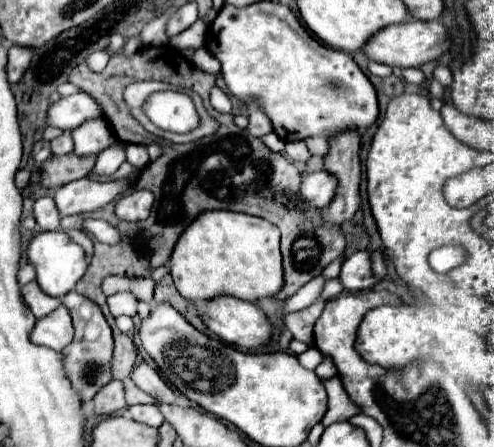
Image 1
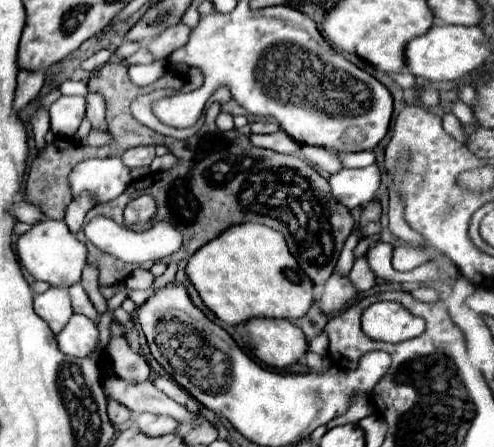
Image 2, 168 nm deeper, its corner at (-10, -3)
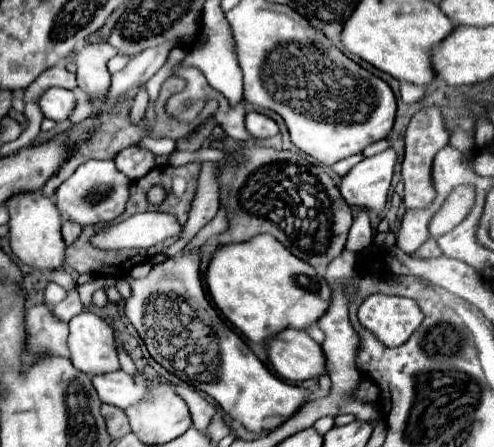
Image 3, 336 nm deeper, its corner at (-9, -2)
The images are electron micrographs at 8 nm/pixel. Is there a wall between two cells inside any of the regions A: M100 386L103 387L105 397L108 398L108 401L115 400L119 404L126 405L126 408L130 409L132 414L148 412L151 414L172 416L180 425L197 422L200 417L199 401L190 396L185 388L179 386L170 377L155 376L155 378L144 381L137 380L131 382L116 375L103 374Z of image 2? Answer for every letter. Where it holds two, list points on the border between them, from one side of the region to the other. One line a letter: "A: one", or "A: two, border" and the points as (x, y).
A: two, border (153, 378), (152, 382), (166, 395), (190, 411), (198, 413)

